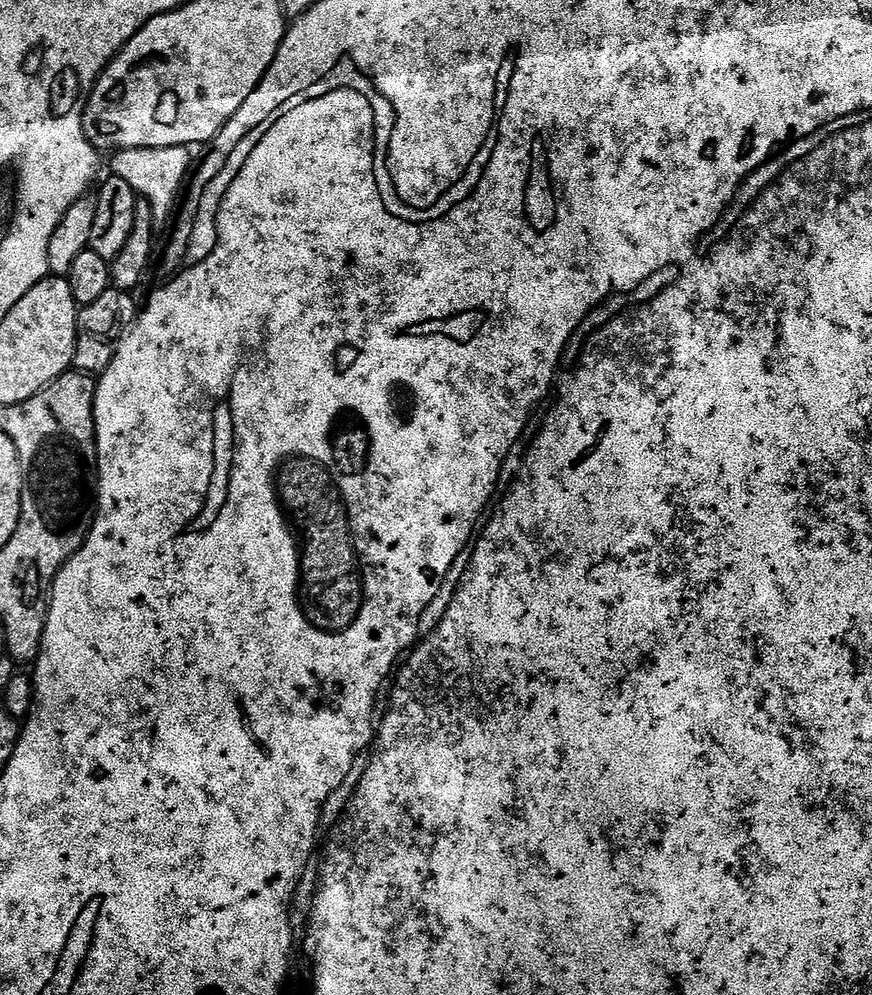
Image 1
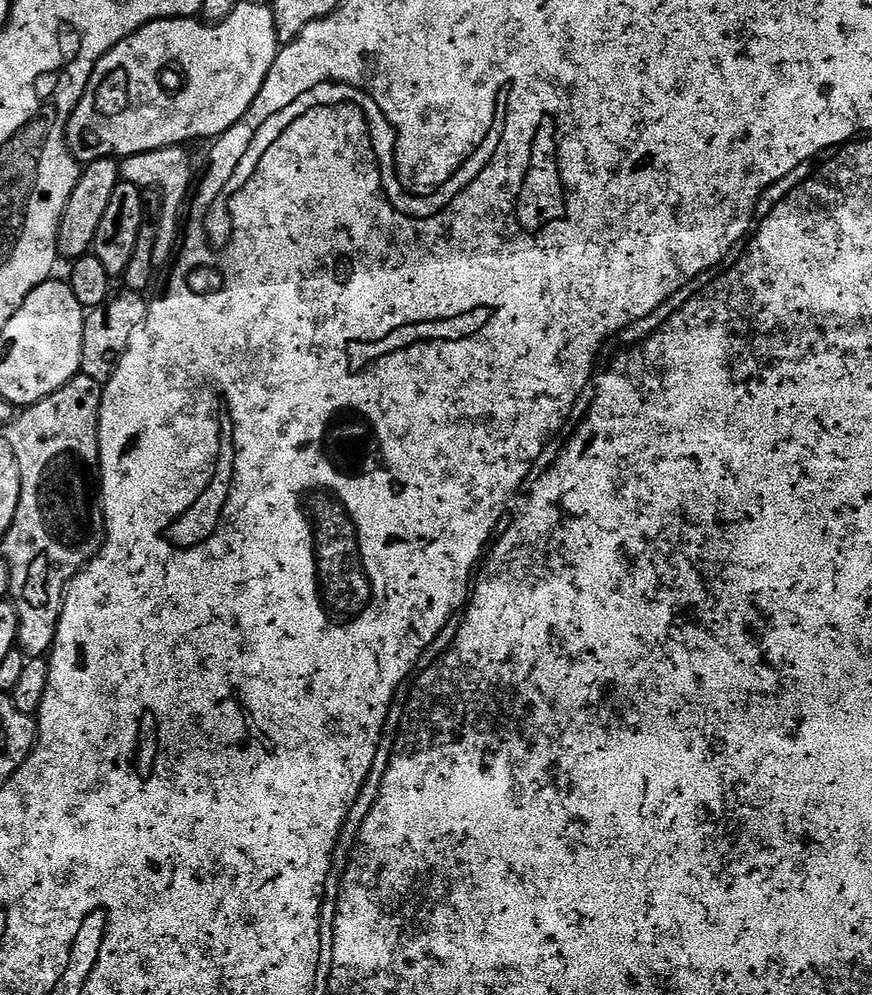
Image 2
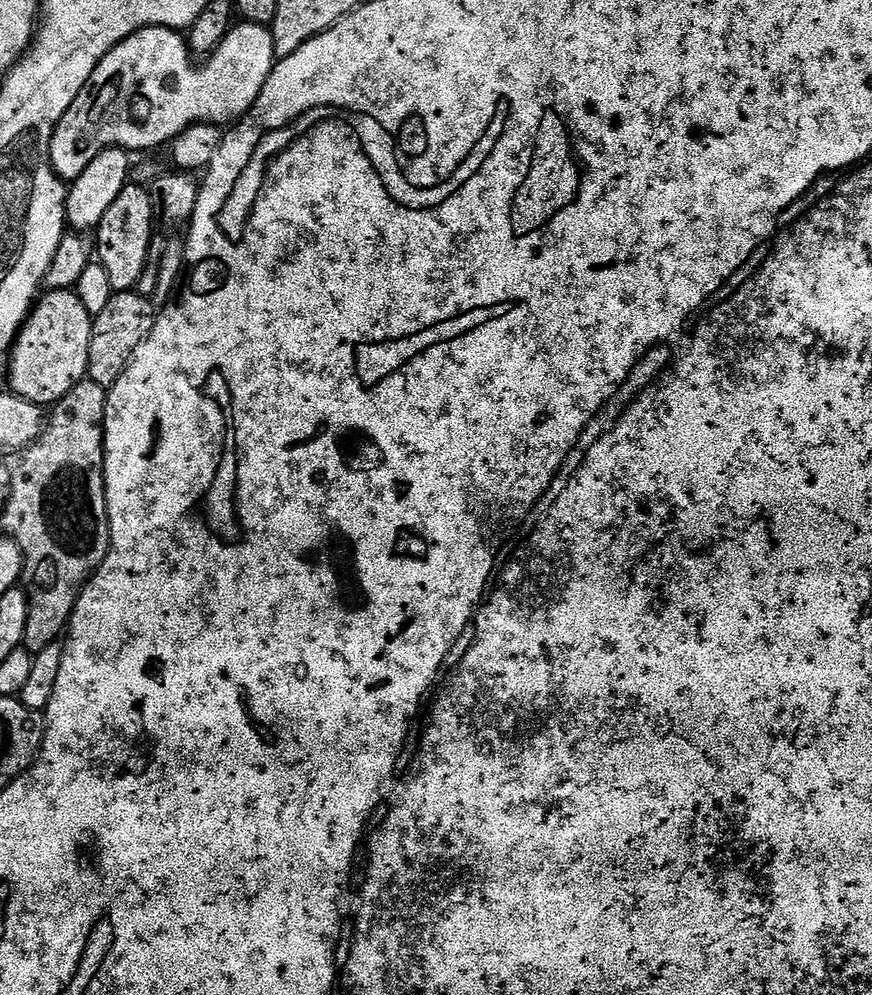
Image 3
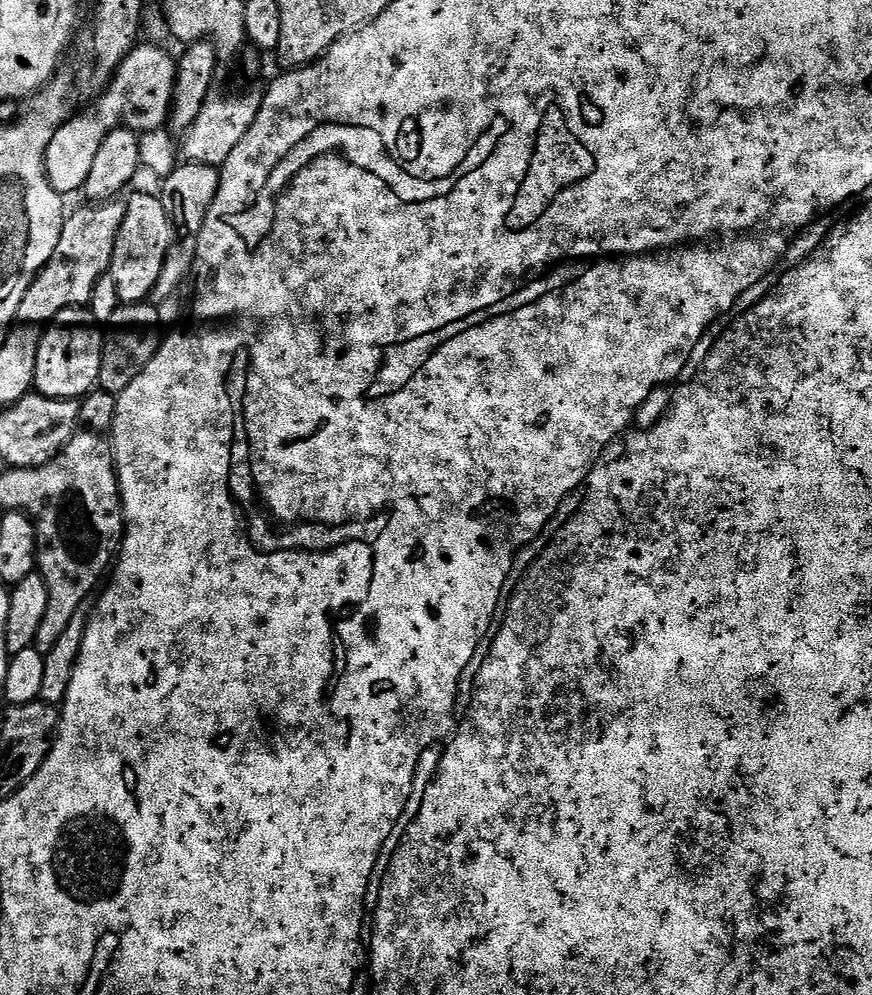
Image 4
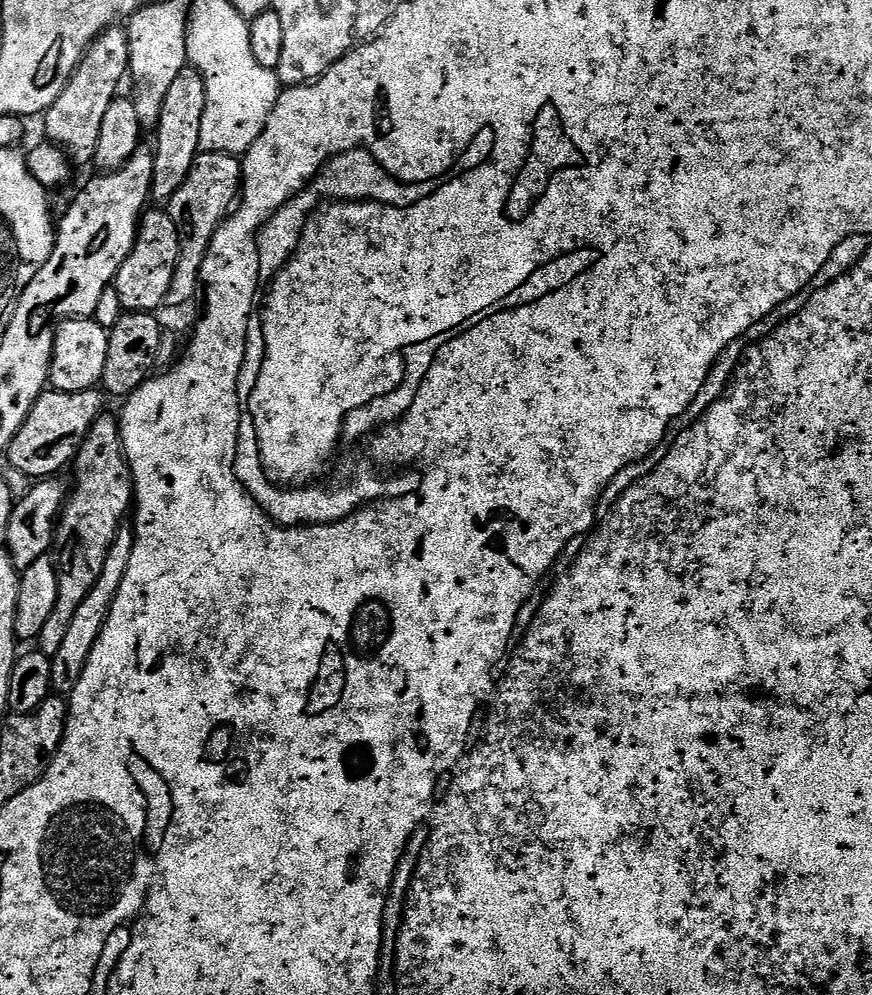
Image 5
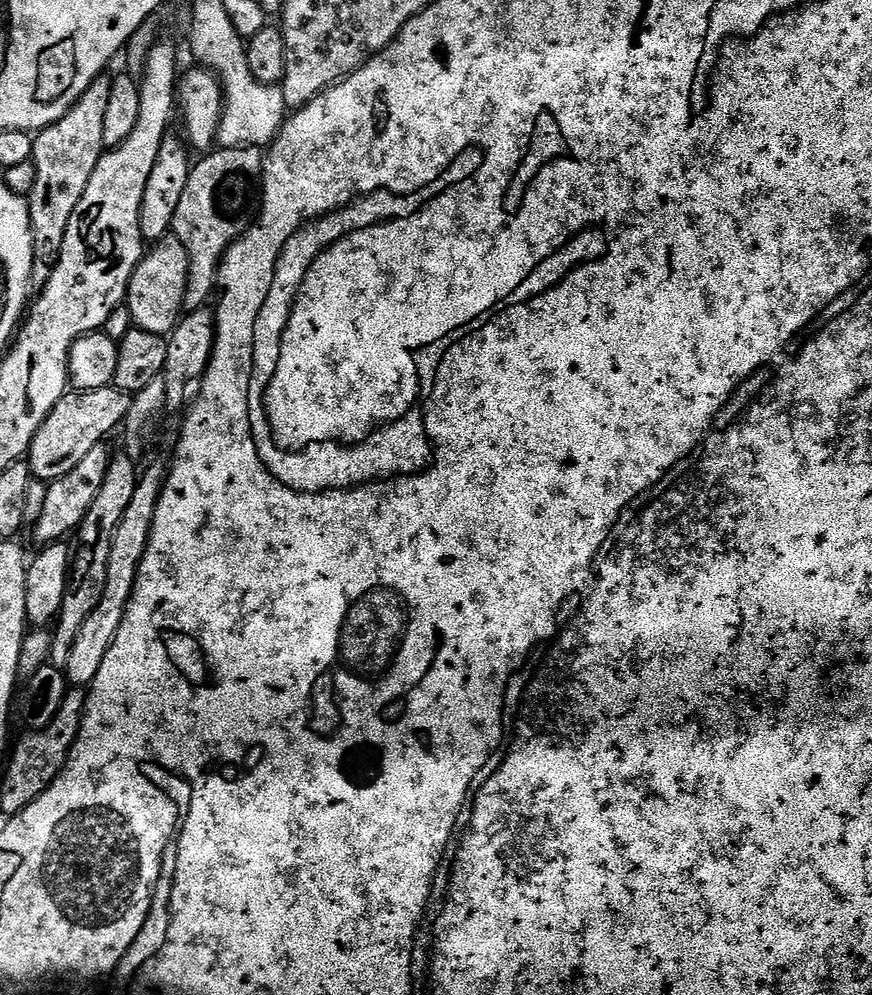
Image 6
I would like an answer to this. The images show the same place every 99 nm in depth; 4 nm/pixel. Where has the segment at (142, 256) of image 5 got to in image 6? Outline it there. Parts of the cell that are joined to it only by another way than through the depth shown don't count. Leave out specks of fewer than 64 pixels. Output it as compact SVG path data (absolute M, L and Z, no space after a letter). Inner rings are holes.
M168 234L145 251L128 283L126 307L135 327L167 337L180 323L188 298L190 264L186 246L182 246L182 242L174 234Z

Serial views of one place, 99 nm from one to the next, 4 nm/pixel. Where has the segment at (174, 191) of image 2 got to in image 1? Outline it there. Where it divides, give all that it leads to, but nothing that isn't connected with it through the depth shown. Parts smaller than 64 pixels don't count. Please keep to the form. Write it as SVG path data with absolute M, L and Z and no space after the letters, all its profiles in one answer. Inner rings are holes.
M166 146L165 148L121 148L113 155L116 157L112 160L111 175L123 178L139 199L150 202L153 229L160 230L164 227L167 229L173 219L174 209L181 199L182 189L193 167L192 156L188 152L191 151L185 146Z

